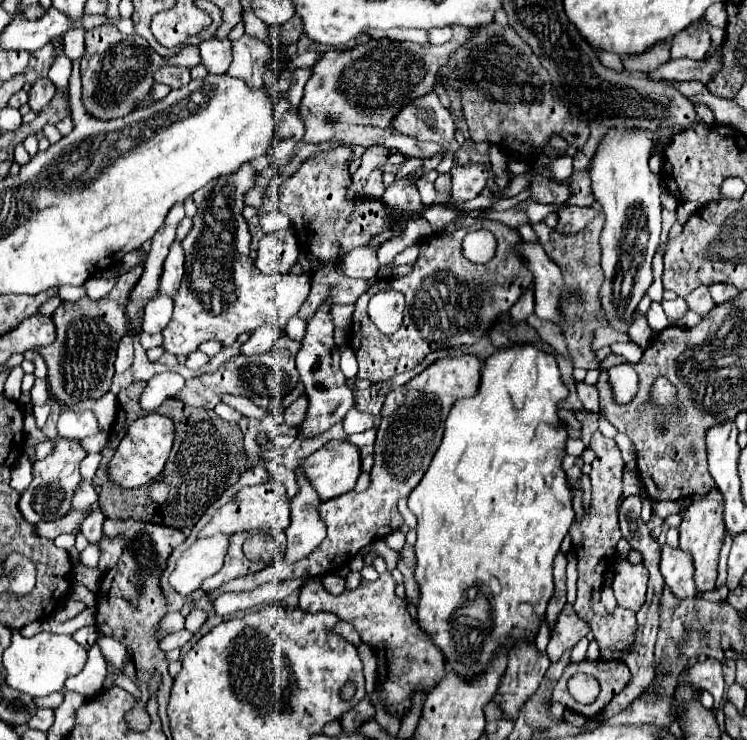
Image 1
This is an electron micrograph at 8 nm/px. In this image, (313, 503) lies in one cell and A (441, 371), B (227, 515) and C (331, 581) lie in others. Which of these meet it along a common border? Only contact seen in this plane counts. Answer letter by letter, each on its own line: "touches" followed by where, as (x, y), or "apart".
A: touches (317, 545)
B: touches (290, 514)
C: apart

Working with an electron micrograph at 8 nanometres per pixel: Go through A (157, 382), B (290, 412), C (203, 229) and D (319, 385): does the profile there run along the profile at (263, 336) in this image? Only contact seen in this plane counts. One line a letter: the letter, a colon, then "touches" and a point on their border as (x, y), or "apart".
A: apart
B: apart
C: touches (268, 325)
D: apart

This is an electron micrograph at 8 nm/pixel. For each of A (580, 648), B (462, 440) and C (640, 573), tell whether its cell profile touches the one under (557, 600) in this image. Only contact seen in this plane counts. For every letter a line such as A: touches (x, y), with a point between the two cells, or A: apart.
A: apart
B: touches (552, 581)
C: apart

